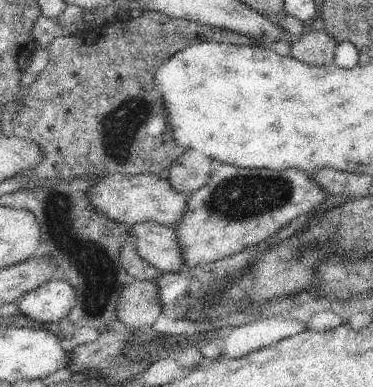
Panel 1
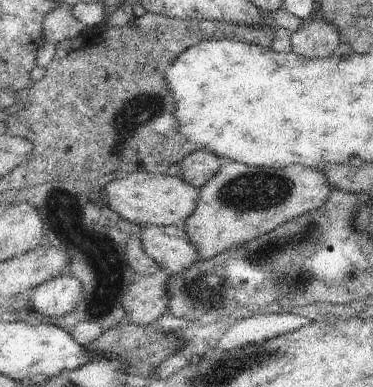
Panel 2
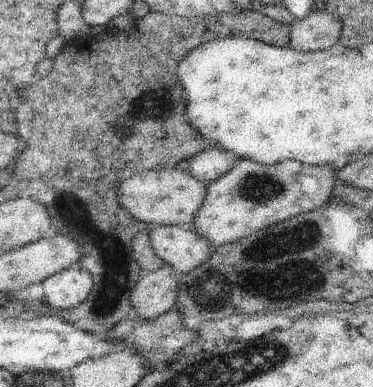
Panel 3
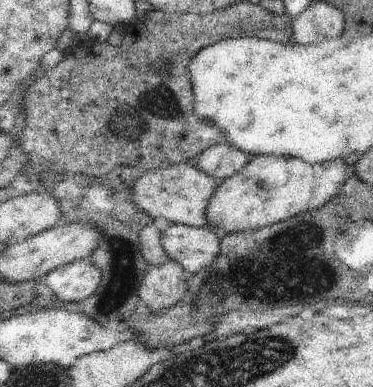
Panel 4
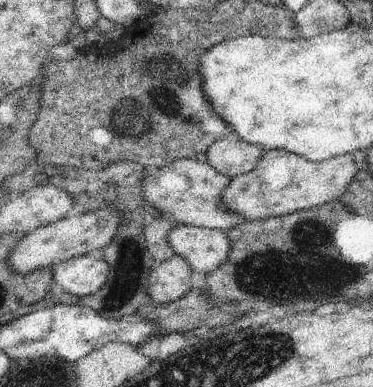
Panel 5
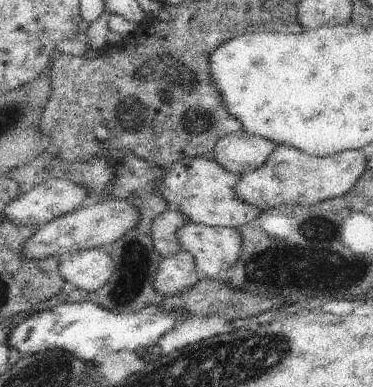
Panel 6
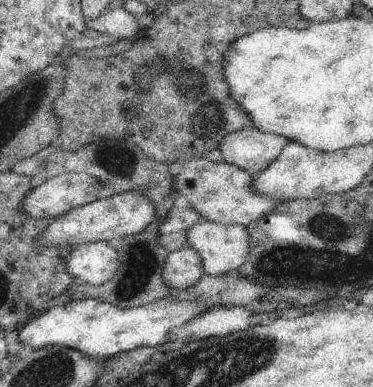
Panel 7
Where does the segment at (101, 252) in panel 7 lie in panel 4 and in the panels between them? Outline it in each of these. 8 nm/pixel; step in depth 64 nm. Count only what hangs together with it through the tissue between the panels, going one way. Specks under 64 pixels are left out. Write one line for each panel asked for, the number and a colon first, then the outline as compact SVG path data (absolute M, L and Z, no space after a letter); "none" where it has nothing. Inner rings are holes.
4: M91 256L59 266L43 278L45 286L53 292L53 298L59 298L59 302L67 308L73 308L73 304L89 298L99 288L99 280L101 274L93 266Z
5: M85 254L79 258L71 258L53 268L53 282L61 286L63 294L71 294L75 298L85 298L99 290L109 272L107 262L103 262L97 254Z
6: M93 248L87 252L75 252L71 256L65 256L59 260L59 274L65 280L65 286L75 286L87 292L99 290L111 270L115 270L111 254L107 254L103 248Z

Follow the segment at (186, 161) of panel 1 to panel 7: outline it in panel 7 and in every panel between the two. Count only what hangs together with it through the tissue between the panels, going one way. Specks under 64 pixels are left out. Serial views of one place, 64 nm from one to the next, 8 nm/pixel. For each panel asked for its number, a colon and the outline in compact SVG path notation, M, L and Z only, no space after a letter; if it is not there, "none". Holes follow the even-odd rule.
2: M197 150L191 152L189 156L185 156L179 162L179 172L181 172L181 180L189 186L195 188L203 188L225 164L229 164L229 158L223 156L215 156L207 150Z
3: M205 148L187 160L187 164L189 164L187 172L189 172L189 178L193 178L195 182L211 184L213 180L223 176L227 170L231 170L239 162L241 160L233 158L231 154L227 154L223 150Z
4: M213 144L209 146L203 154L197 156L195 168L207 176L217 178L217 180L225 180L229 176L233 176L235 172L239 172L249 160L253 160L255 156L247 154L241 148L233 148L229 144Z
5: M231 132L227 138L221 138L219 142L209 146L209 150L205 152L205 162L217 174L233 180L241 174L249 174L249 170L253 170L263 154L265 152L259 146L251 146Z
6: M247 132L229 134L219 138L215 146L211 148L213 162L217 162L225 172L239 174L241 178L259 166L269 158L269 154L277 148L277 144L261 138L261 136L249 136Z
7: M245 128L223 138L217 150L221 152L223 164L241 168L243 172L255 176L263 172L271 162L275 162L275 158L287 144L289 140L285 136L261 134L259 130Z

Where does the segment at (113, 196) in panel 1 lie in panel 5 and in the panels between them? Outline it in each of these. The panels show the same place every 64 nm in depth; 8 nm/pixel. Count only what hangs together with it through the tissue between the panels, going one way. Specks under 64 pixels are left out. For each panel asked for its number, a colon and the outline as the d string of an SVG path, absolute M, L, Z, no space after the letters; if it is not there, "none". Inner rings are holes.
2: M137 172L129 174L123 180L111 180L101 190L101 204L109 204L109 208L121 216L127 222L133 222L137 226L181 226L187 218L191 218L191 212L195 210L195 202L199 196L199 188L185 184L179 176L167 176L167 174L153 174L153 172Z
3: M145 170L139 172L127 180L123 180L117 188L115 188L115 198L117 198L117 206L121 210L127 212L127 216L131 216L133 220L137 220L139 224L149 224L153 226L187 226L191 228L193 224L193 216L199 210L199 206L203 204L203 196L207 194L207 184L203 182L195 182L193 178L189 178L189 172L181 172L181 170Z
4: M173 164L165 170L151 170L151 172L143 172L141 178L135 180L135 184L131 186L131 202L143 210L147 216L155 218L165 218L171 220L173 224L179 226L189 226L189 228L205 228L207 230L207 222L205 222L205 208L207 202L211 198L211 194L215 192L215 188L221 184L221 180L207 176L203 172L199 172L195 166L189 164Z
5: M179 160L173 162L167 168L161 170L151 170L145 174L141 182L141 196L145 202L149 202L155 210L161 214L171 214L173 224L185 224L185 226L195 226L195 228L209 228L209 230L231 230L243 220L239 216L227 214L219 210L217 200L221 190L231 182L231 178L217 174L213 168L209 168L207 162L199 160Z

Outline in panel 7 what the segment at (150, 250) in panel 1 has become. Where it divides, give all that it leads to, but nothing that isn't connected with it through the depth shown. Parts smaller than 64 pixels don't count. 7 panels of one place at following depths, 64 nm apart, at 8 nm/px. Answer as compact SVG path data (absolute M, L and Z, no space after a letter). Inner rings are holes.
M199 220L187 230L183 248L197 250L205 274L229 274L247 260L249 234L245 226L223 226Z

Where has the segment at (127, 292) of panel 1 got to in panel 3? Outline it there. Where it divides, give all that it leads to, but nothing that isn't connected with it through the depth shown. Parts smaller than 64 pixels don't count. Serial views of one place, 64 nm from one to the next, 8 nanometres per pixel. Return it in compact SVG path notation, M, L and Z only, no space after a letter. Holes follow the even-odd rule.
M167 264L151 274L141 274L141 280L129 296L129 306L133 308L131 318L139 322L153 322L173 310L179 278L181 274L175 274Z

